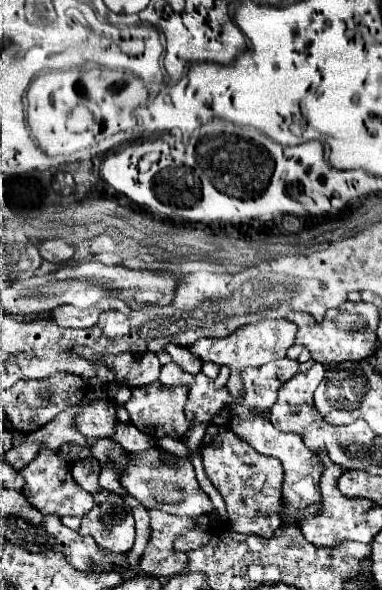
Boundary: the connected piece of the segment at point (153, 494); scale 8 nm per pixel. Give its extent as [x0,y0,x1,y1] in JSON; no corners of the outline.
[119,447,215,517]

